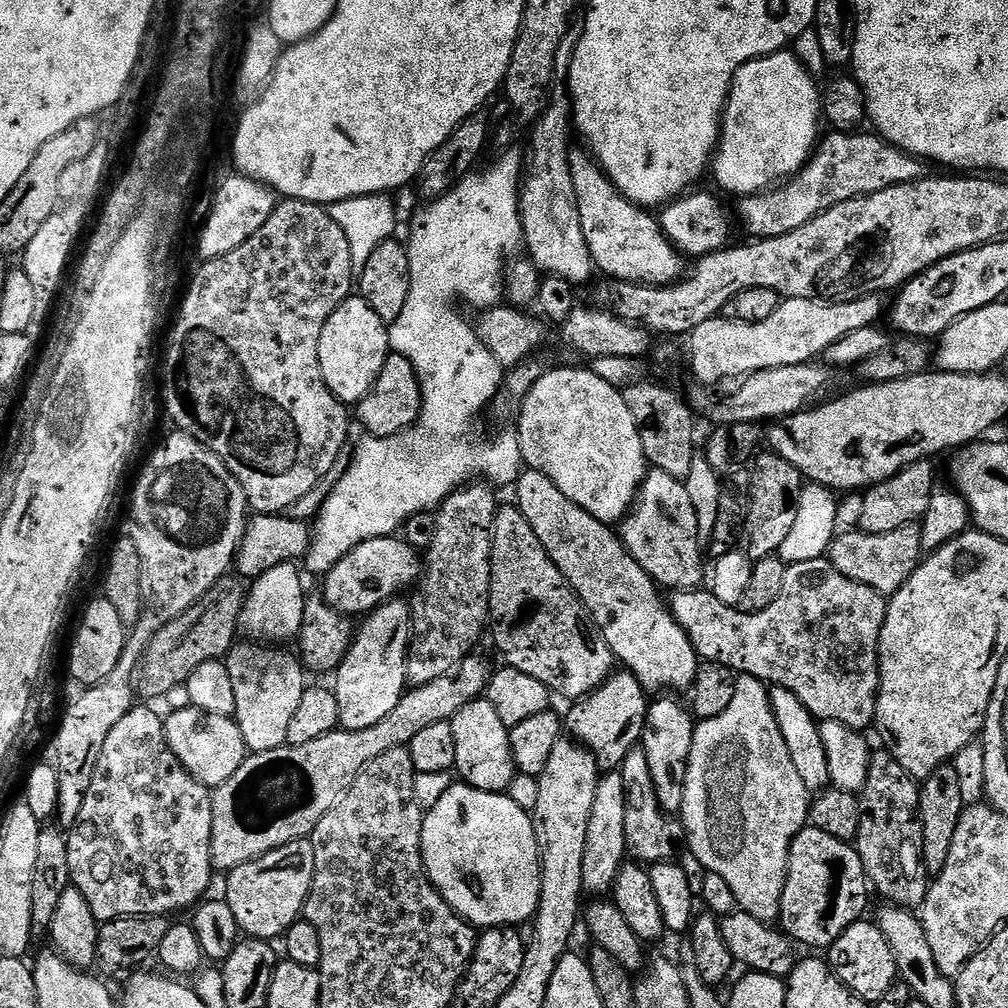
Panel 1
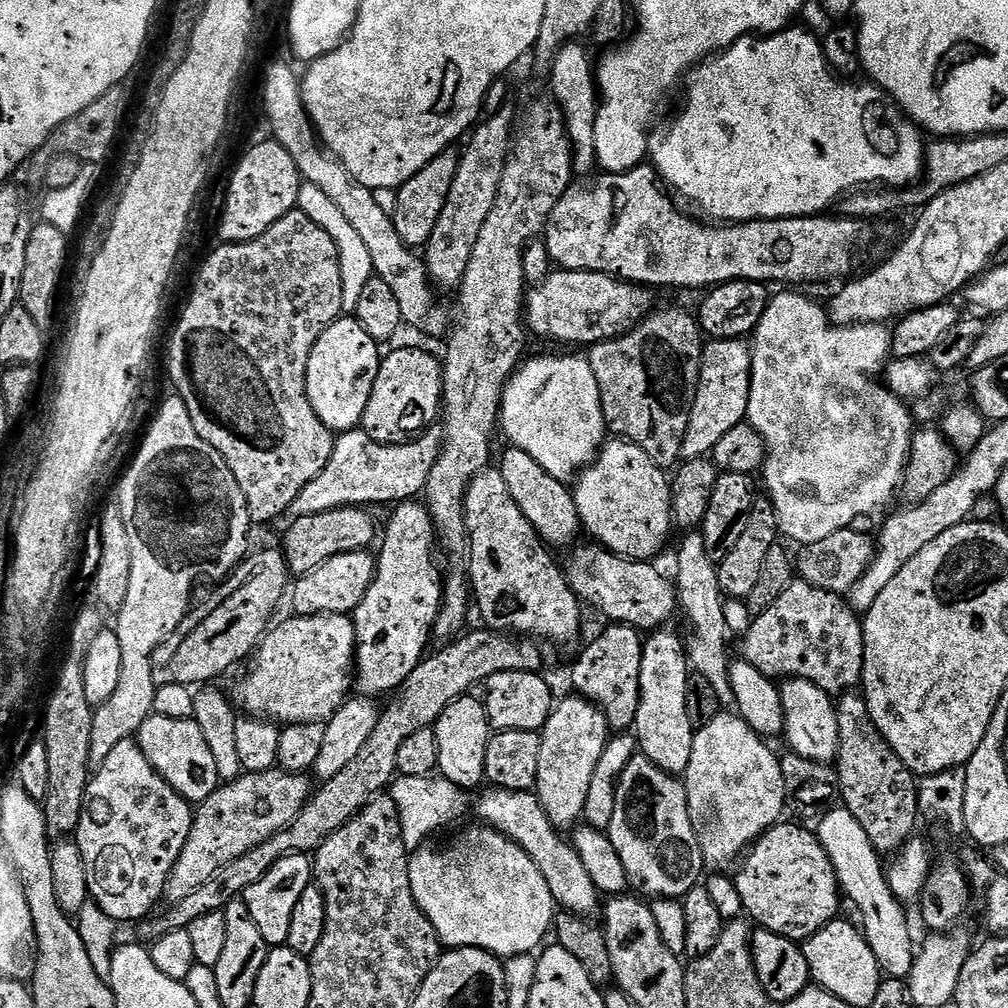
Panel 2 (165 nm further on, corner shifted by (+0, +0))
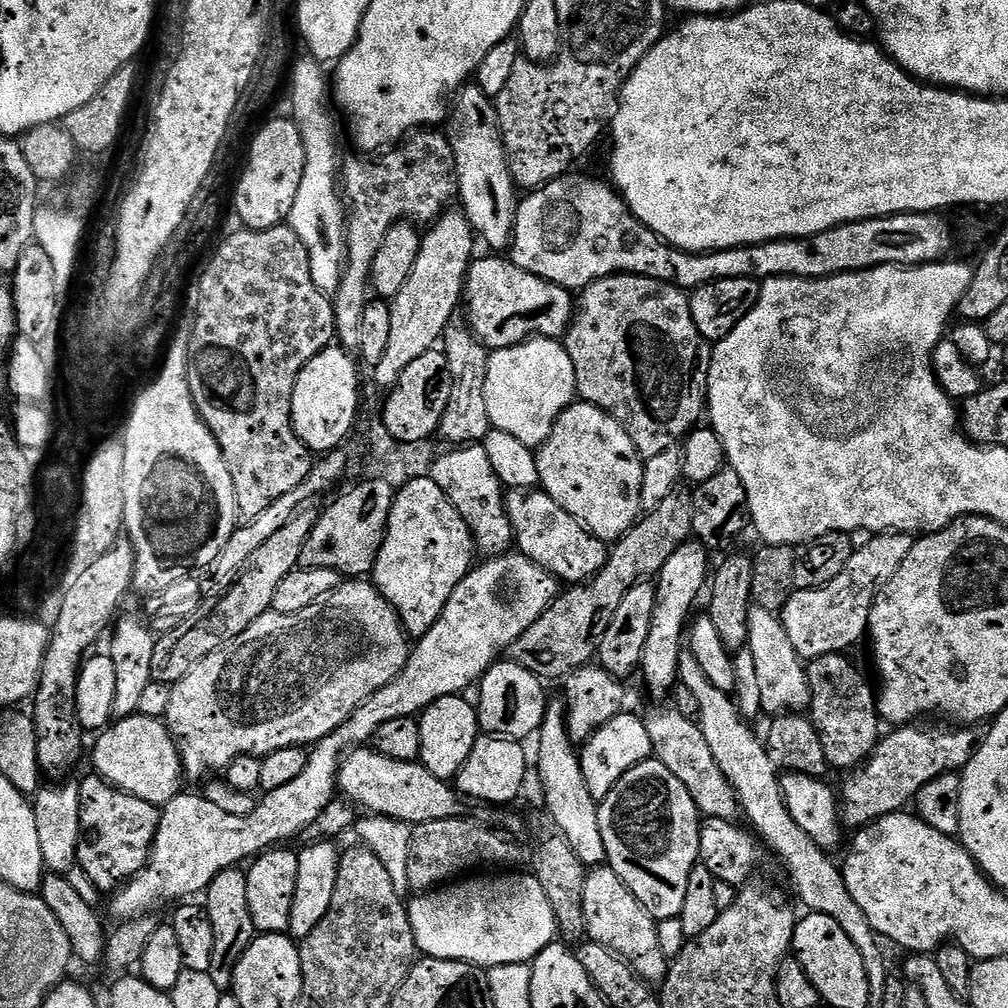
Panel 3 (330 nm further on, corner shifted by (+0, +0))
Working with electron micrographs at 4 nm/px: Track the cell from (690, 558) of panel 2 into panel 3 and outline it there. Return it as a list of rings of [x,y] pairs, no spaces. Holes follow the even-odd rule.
[[[691,650],[680,653],[679,683],[690,690],[698,698],[698,723],[702,734],[706,734],[706,743],[714,753],[714,762],[726,774],[730,786],[736,792],[743,819],[748,819],[751,831],[784,863],[788,876],[792,879],[792,888],[796,896],[805,904],[808,912],[826,914],[826,918],[834,918],[842,930],[850,937],[850,942],[858,946],[858,954],[862,954],[862,966],[866,966],[866,978],[870,982],[870,994],[873,1001],[879,1002],[884,993],[886,982],[890,978],[888,964],[884,961],[884,952],[880,949],[881,937],[866,922],[866,914],[858,907],[858,902],[850,898],[850,890],[846,890],[846,882],[841,869],[831,860],[825,849],[819,848],[794,822],[790,810],[784,801],[784,791],[780,789],[781,773],[774,762],[770,762],[770,754],[765,741],[752,733],[753,725],[740,715],[736,701],[729,693],[718,690],[706,674],[702,674],[702,666],[698,666],[698,658]]]

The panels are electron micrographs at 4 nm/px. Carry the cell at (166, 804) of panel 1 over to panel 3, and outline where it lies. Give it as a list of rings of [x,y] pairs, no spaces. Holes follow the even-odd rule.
[[[89,774],[85,780],[81,779],[79,786],[80,837],[78,838],[76,862],[101,894],[112,894],[134,879],[147,866],[148,857],[152,854],[152,844],[159,830],[161,809],[155,804],[134,798],[129,792],[123,792],[113,784],[107,784],[95,774]]]

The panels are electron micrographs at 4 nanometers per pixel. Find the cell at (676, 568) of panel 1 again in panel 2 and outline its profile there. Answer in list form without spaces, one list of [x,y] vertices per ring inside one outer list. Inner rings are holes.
[[[612,438],[605,443],[595,462],[575,477],[574,495],[583,531],[589,532],[595,543],[626,560],[651,561],[668,544],[668,535],[674,532],[672,486],[665,469],[659,468],[637,444],[623,438]]]

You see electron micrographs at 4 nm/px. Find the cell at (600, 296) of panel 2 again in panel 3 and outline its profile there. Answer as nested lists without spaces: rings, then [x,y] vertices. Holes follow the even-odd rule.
[[[487,255],[473,259],[464,277],[462,308],[468,311],[466,324],[472,335],[489,350],[518,346],[533,336],[560,340],[574,319],[573,293],[514,266],[503,255]]]

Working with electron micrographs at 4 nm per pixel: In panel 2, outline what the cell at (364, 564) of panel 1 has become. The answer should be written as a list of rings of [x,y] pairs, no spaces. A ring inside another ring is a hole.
[[[371,551],[338,554],[322,562],[310,574],[299,577],[290,588],[290,604],[292,612],[298,616],[317,616],[318,614],[355,613],[356,607],[366,598],[366,590],[370,590],[370,582],[376,573],[376,556]]]

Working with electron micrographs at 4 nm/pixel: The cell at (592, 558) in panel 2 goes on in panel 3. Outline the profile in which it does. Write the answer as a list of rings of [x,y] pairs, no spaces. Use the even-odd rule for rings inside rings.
[[[512,490],[507,493],[506,503],[508,505],[508,517],[512,527],[512,538],[520,555],[530,558],[530,562],[537,564],[542,570],[556,577],[557,581],[565,585],[575,586],[592,579],[603,570],[608,562],[609,545],[599,540],[597,536],[591,536],[583,526],[580,525],[554,498],[550,498],[543,490]]]

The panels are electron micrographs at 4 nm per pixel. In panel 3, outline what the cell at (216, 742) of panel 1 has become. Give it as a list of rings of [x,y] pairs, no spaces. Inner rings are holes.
[[[137,714],[127,716],[124,720],[116,720],[111,726],[103,729],[95,737],[96,745],[91,745],[92,764],[95,775],[100,776],[107,784],[113,784],[123,792],[129,792],[134,798],[140,798],[142,802],[150,802],[157,806],[165,806],[182,792],[180,780],[185,779],[184,765],[180,763],[180,749],[176,746],[176,740],[168,730],[167,723],[163,719],[155,720],[152,716]]]

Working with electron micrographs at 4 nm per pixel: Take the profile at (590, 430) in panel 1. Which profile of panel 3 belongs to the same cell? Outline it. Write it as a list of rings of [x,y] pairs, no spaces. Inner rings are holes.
[[[533,336],[518,346],[497,348],[488,357],[486,414],[497,432],[514,434],[528,448],[539,449],[550,438],[560,415],[577,399],[574,362],[560,340]]]

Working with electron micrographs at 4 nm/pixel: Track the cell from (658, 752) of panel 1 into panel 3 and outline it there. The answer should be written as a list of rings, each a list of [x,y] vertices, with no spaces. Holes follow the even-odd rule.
[[[693,538],[687,544],[678,546],[678,550],[674,550],[673,557],[666,562],[666,566],[662,566],[659,576],[655,577],[654,618],[650,618],[650,638],[646,638],[646,650],[642,654],[640,668],[642,676],[644,672],[644,684],[648,687],[649,694],[656,700],[667,701],[670,693],[677,687],[682,651],[680,640],[682,644],[696,599],[699,596],[701,599],[705,595],[706,585],[710,580],[708,559],[710,559],[708,549]]]

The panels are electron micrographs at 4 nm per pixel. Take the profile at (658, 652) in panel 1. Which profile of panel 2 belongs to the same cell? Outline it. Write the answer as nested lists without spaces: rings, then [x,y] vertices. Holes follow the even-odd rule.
[[[511,446],[505,449],[504,457],[498,461],[498,467],[502,478],[506,478],[510,498],[514,498],[518,510],[526,514],[526,522],[534,526],[534,530],[545,545],[568,543],[571,545],[577,539],[576,531],[579,533],[582,528],[575,495],[569,489],[568,492],[564,489],[567,488],[565,481],[550,478],[550,474],[546,474],[546,470],[542,470],[542,466],[538,466],[538,462],[534,462],[534,458],[526,454],[526,450],[518,450]]]

